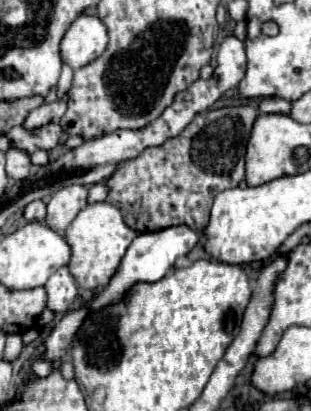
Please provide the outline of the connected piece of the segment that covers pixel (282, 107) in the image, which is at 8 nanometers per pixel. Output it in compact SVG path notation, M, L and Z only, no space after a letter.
M264 97L260 101L260 111L262 113L282 113L282 115L288 115L290 113L290 101L280 99L280 97Z

